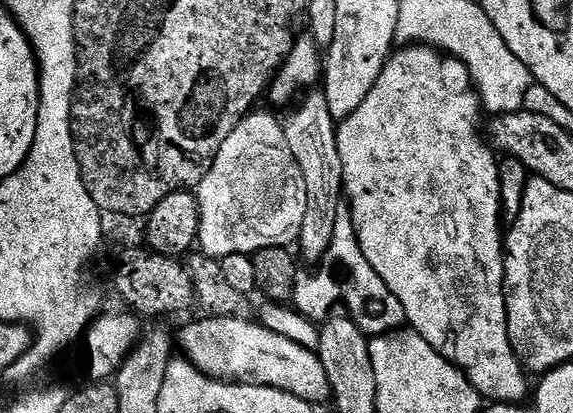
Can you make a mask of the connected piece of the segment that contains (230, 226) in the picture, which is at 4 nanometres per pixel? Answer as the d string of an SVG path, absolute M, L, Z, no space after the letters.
M256 110L244 117L237 125L237 129L233 129L233 133L229 133L229 137L225 137L225 145L221 145L209 173L205 173L205 177L199 182L197 188L199 201L199 241L197 247L202 254L208 255L211 259L222 260L232 257L233 254L251 257L261 249L269 249L270 247L290 248L292 245L298 244L299 241L301 225L305 221L305 204L309 201L309 197L305 197L305 177L301 177L301 165L297 165L297 157L293 157L293 149L289 149L289 141L283 132L283 123L280 120L275 120L271 115L266 115L263 111L258 111Z

